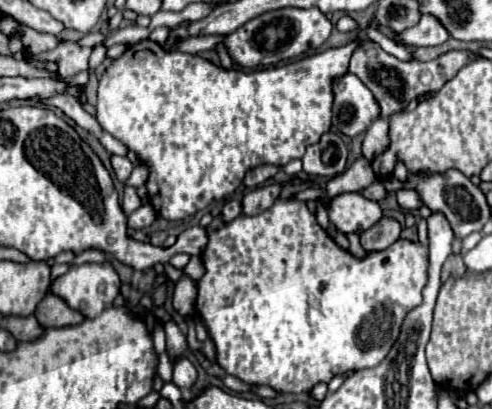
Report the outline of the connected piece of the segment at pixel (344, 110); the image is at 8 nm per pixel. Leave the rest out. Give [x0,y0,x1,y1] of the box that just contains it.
[332,73,378,137]

